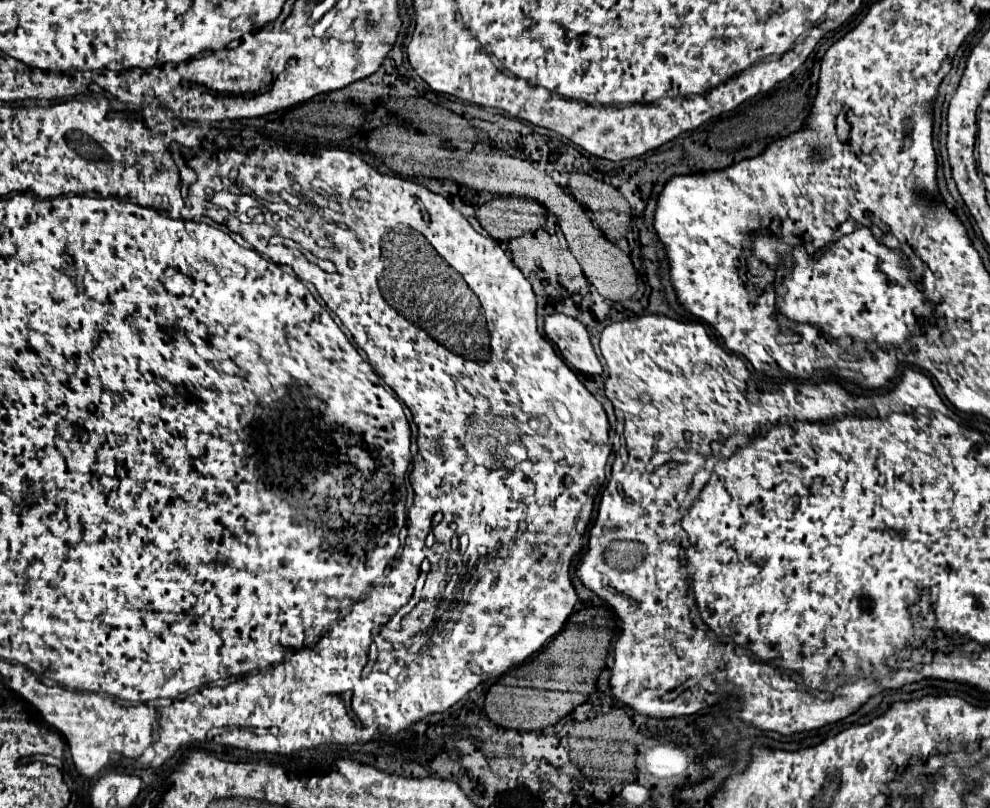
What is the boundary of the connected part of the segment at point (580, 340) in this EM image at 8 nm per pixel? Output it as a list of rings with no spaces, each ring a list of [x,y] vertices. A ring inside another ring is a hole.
[[[550,314],[544,318],[544,332],[546,338],[558,346],[564,360],[578,372],[592,376],[602,372],[602,366],[590,344],[590,336],[578,320],[566,314]]]

